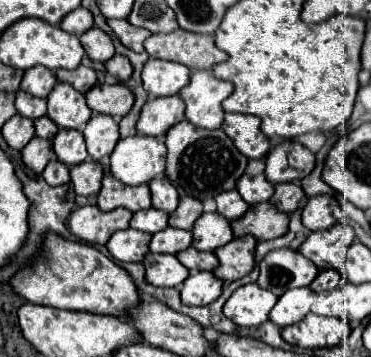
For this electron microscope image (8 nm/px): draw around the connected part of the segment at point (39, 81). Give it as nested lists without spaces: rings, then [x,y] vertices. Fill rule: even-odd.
[[[33,66],[33,68],[25,70],[23,82],[21,82],[21,90],[29,92],[33,96],[39,96],[39,98],[47,98],[55,84],[57,84],[57,78],[49,68]]]

